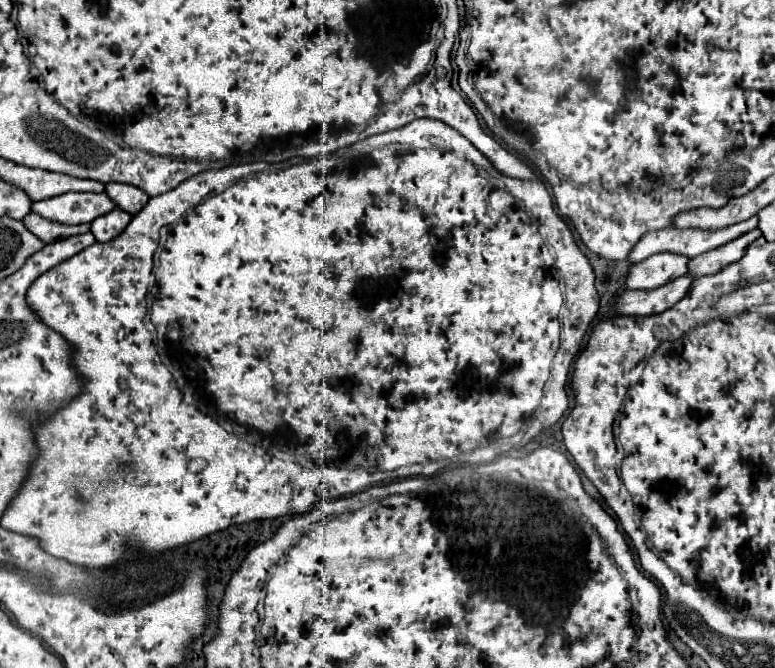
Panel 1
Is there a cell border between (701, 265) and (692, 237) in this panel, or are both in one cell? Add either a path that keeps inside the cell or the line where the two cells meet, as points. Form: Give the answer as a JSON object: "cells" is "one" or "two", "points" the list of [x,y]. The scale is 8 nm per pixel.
{"cells":"two","points":[[691,259],[714,248],[722,247],[724,244],[738,239],[742,234],[747,234],[758,227]]}

